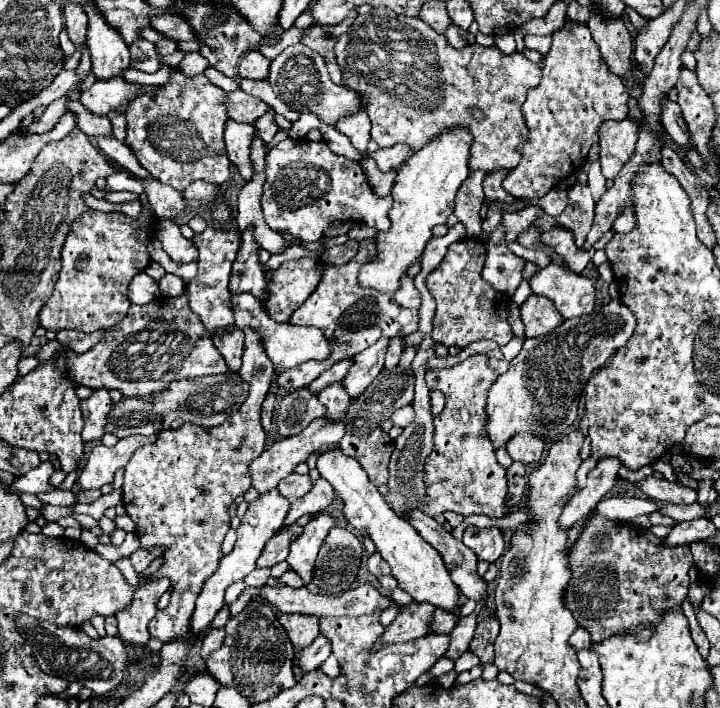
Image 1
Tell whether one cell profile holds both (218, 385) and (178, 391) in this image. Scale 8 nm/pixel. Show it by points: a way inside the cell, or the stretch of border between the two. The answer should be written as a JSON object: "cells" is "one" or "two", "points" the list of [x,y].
{"cells":"one","points":[[198,387]]}

